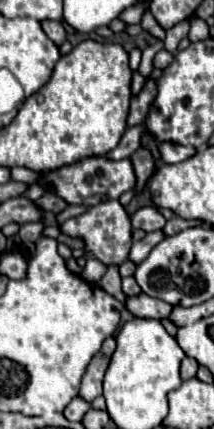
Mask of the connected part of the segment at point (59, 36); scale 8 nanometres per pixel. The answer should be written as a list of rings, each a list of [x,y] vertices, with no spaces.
[[[43,20],[43,22],[41,22],[41,28],[45,30],[45,34],[47,34],[57,46],[65,40],[65,26],[63,26],[63,22],[57,22],[57,20]]]

